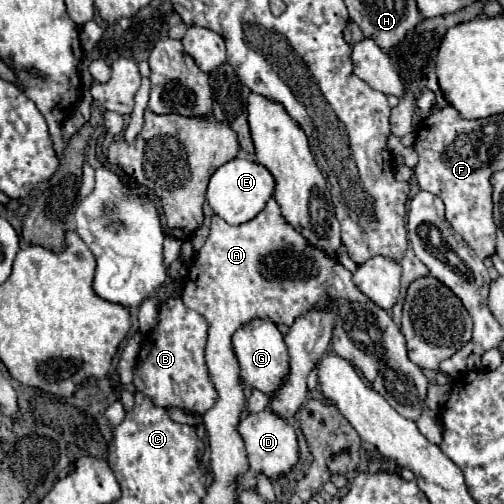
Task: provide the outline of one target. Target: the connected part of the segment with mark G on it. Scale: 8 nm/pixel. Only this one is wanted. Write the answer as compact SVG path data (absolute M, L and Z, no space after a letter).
M266 318L250 320L248 324L244 324L234 332L232 346L240 362L240 378L246 386L262 390L270 396L284 382L284 376L288 372L288 352L286 352L284 338L272 320Z

